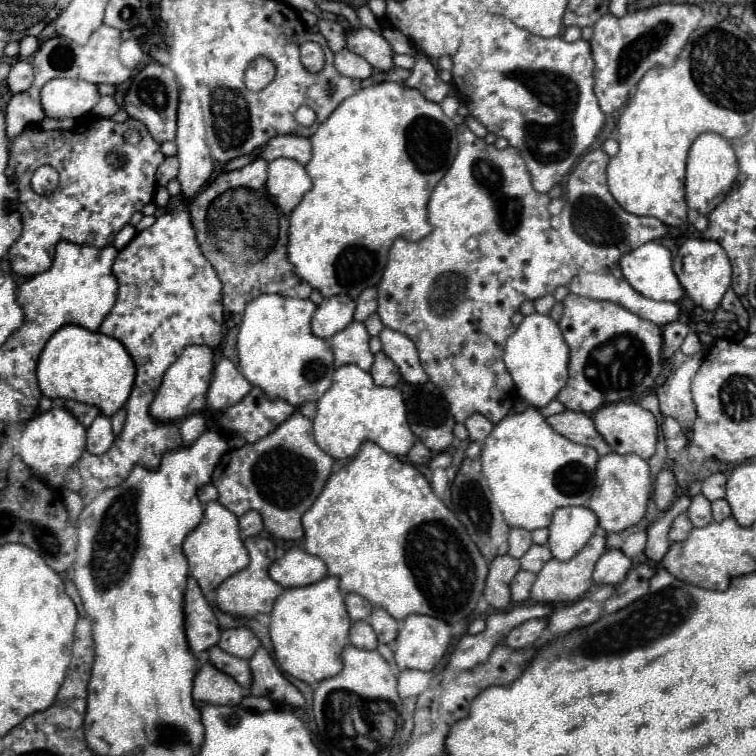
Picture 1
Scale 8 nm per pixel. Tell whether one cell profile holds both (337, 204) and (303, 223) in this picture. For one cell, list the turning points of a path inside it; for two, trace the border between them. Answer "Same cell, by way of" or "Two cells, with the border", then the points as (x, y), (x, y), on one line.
Same cell, by way of (299, 221)

